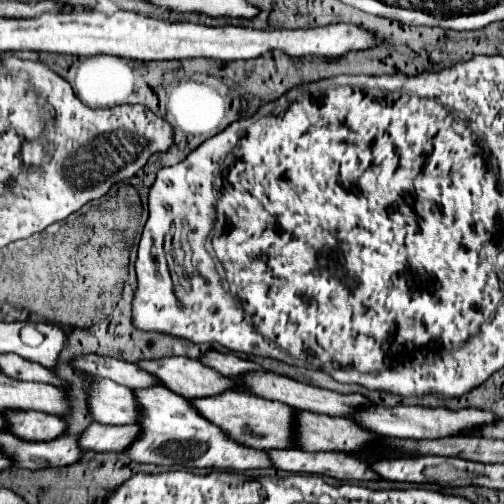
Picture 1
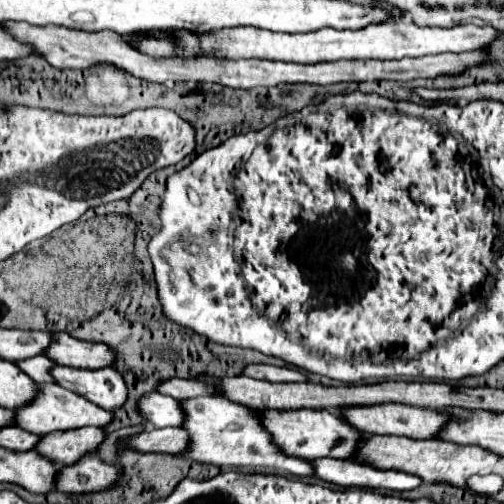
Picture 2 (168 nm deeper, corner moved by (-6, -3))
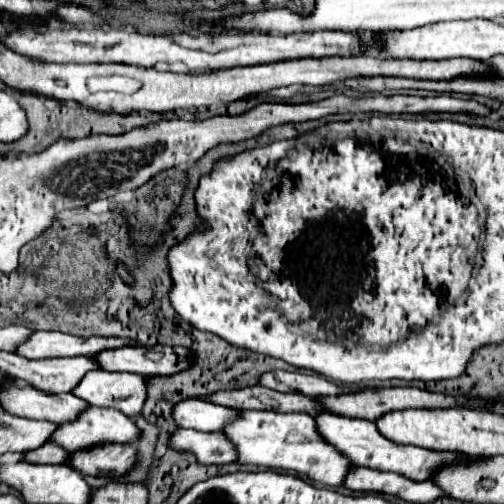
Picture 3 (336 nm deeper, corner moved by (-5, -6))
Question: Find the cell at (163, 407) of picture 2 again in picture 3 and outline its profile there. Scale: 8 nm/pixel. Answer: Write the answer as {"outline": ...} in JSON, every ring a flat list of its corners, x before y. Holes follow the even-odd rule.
{"outline":[[182,400,174,404,172,418,180,428,192,428,200,432,218,432,230,418,234,418,234,410,226,406,216,406,204,400]]}

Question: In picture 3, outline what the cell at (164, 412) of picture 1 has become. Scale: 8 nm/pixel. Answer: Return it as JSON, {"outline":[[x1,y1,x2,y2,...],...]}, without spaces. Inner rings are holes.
{"outline":[[238,410,236,418,222,428,224,436,236,448,238,464,254,464,276,470,292,470,326,486,342,486,342,478,350,462,326,444,316,432,316,422,306,412,276,412,276,410]]}

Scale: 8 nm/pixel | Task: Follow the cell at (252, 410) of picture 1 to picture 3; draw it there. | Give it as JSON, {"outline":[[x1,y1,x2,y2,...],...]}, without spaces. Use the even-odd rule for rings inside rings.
{"outline":[[320,412,316,420,316,430,318,434,330,444,336,446,340,454,348,458,354,466,366,466,372,470,380,472,396,472,412,480,428,480,430,474,444,462,452,462,456,456,452,452,432,452,426,448,418,446,404,446,390,442,376,430,376,424,370,420,360,420,360,418,346,418,330,412]]}

